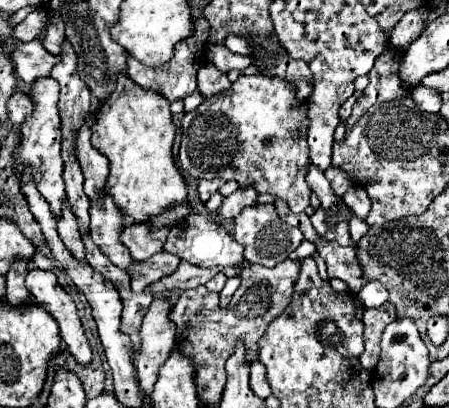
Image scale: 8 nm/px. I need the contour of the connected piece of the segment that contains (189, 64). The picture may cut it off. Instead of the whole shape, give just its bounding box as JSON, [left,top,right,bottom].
[127,19,209,101]

